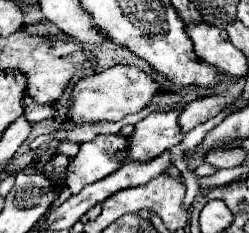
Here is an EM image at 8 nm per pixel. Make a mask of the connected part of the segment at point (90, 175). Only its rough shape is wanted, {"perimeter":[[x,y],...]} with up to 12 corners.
{"perimeter":[[102,134],[80,146],[66,170],[78,194],[116,172],[128,156],[128,140]]}

